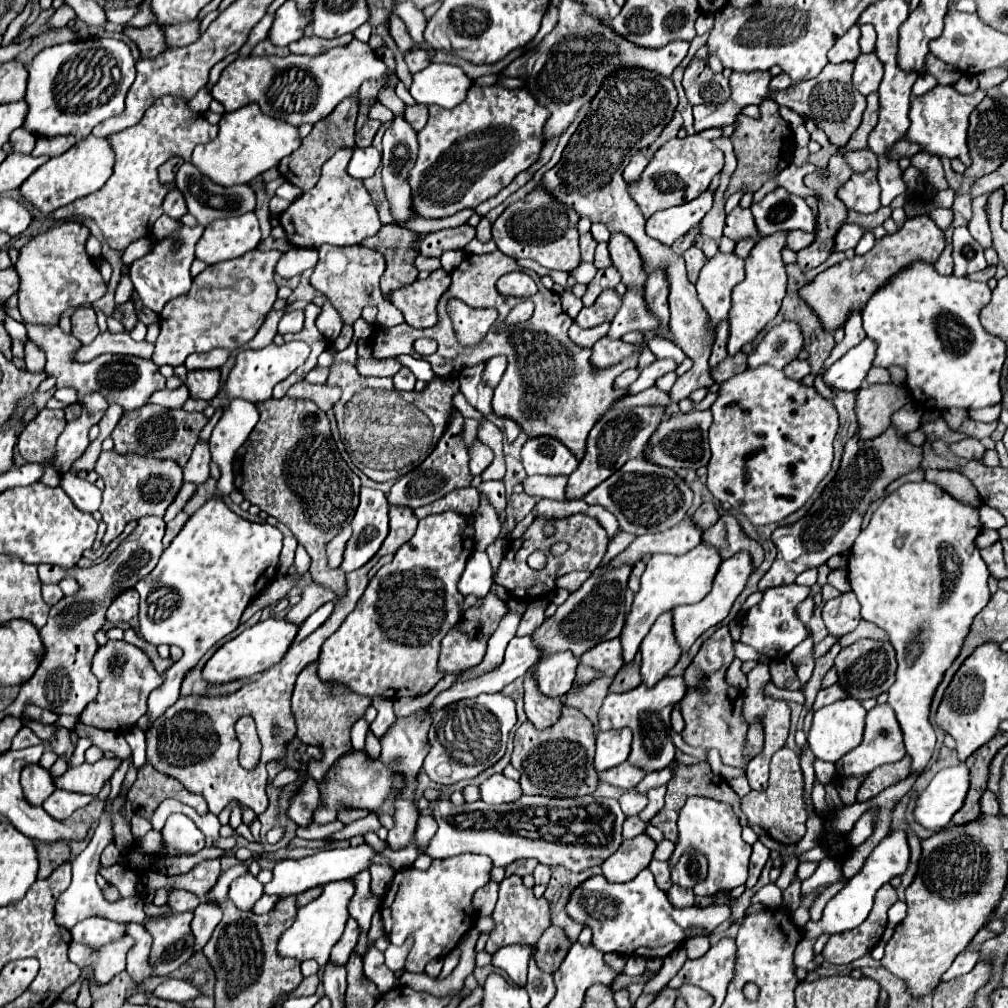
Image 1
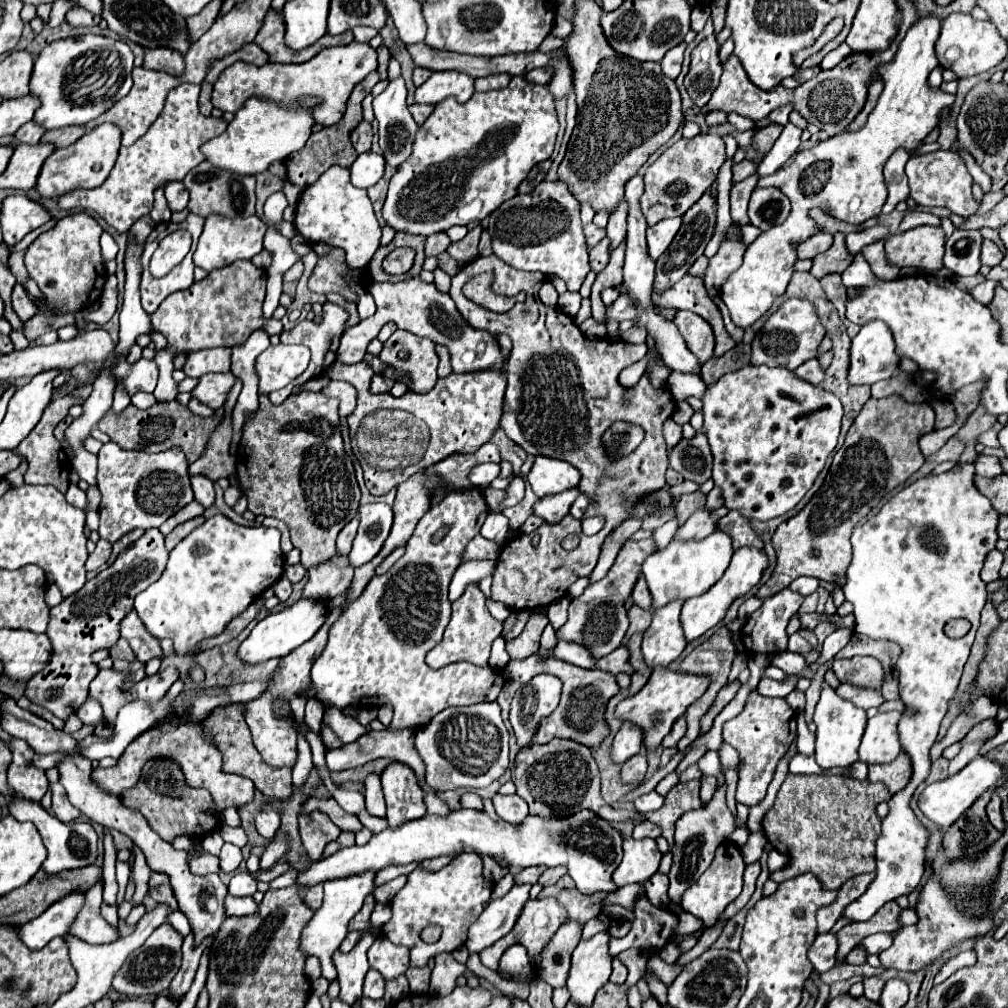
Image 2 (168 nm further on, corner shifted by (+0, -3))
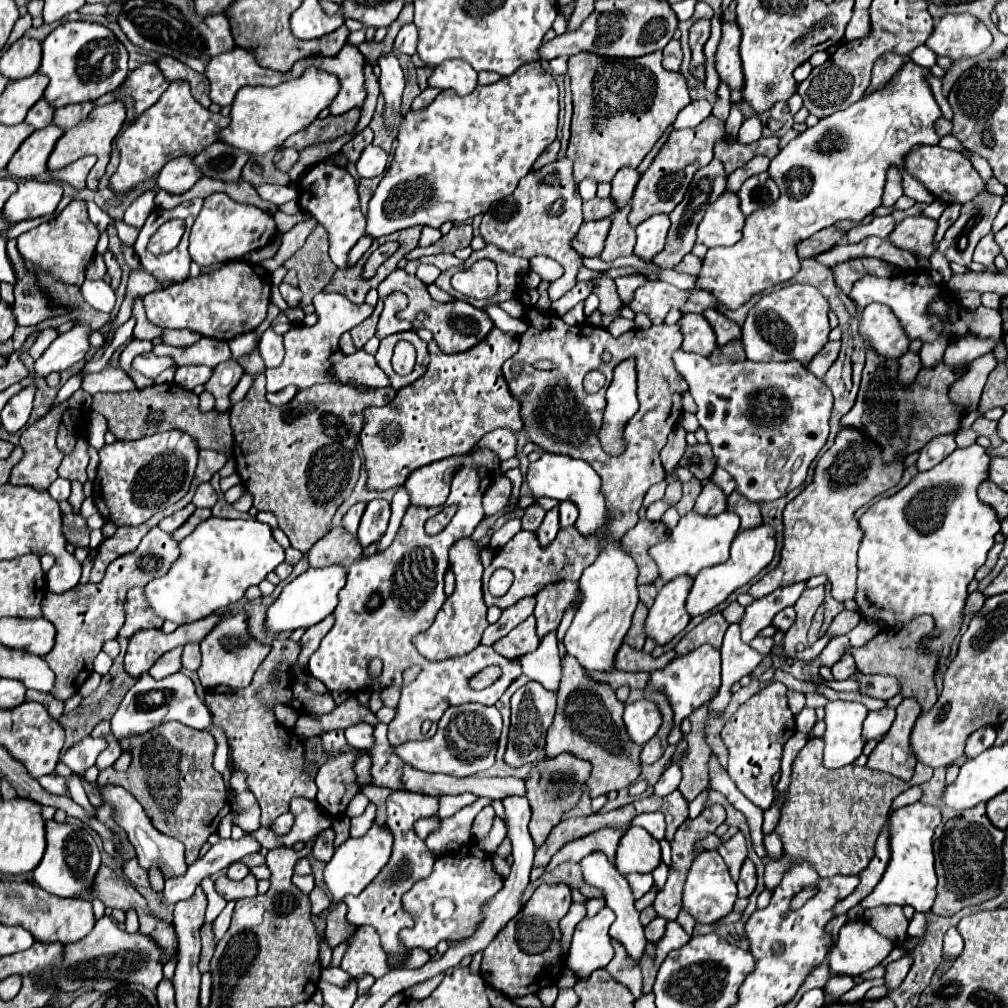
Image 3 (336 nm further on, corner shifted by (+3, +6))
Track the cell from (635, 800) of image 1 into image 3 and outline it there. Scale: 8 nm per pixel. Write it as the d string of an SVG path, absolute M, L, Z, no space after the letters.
M672 764L672 766L662 774L662 778L658 780L658 784L654 786L654 794L656 794L656 796L666 796L666 794L674 792L674 790L678 788L680 780L682 780L682 770L680 770L678 764Z

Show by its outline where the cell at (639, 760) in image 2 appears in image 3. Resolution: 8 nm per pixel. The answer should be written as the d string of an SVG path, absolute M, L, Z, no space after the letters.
M654 736L652 740L648 740L648 742L644 744L640 760L642 760L642 764L654 764L656 760L662 758L662 754L664 754L664 748L662 748L662 744L660 744L660 738Z

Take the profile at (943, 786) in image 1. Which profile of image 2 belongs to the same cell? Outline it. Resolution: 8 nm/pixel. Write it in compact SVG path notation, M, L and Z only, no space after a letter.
M975 757L969 765L965 765L965 769L961 769L959 773L943 779L943 781L937 781L937 783L931 783L923 789L923 793L919 795L919 809L923 811L923 815L927 819L931 819L935 825L947 829L949 825L953 825L971 805L973 801L985 793L987 789L995 789L999 787L1001 783L1005 781L1005 771L993 763L993 761L983 761L983 757Z

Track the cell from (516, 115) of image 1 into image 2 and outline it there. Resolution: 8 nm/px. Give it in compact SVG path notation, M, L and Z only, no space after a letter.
M513 77L505 89L473 93L467 103L457 103L453 97L435 105L435 111L419 127L413 143L413 153L403 167L397 169L389 183L383 217L395 231L413 235L433 235L447 231L453 225L481 223L501 203L517 195L519 183L527 177L533 165L551 157L559 121L553 95L545 85L527 83L523 77Z

